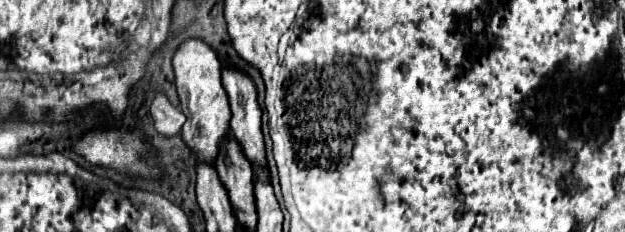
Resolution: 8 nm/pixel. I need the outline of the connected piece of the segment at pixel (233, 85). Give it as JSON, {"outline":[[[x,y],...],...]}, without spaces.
{"outline":[[[223,66],[223,86],[227,90],[229,96],[229,104],[231,104],[231,136],[237,138],[237,142],[241,144],[241,150],[245,152],[245,158],[249,160],[249,164],[265,164],[267,168],[267,160],[265,160],[265,144],[263,144],[263,134],[261,134],[261,108],[257,104],[257,92],[253,86],[253,80],[239,72],[237,68],[231,66]]]}

